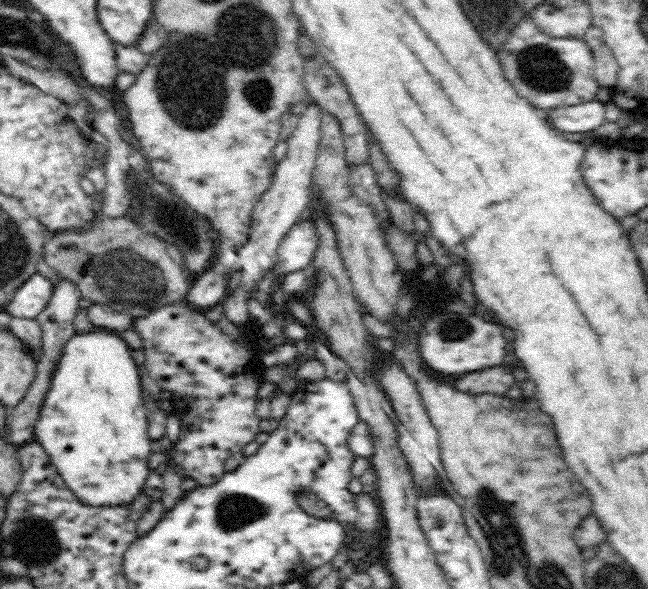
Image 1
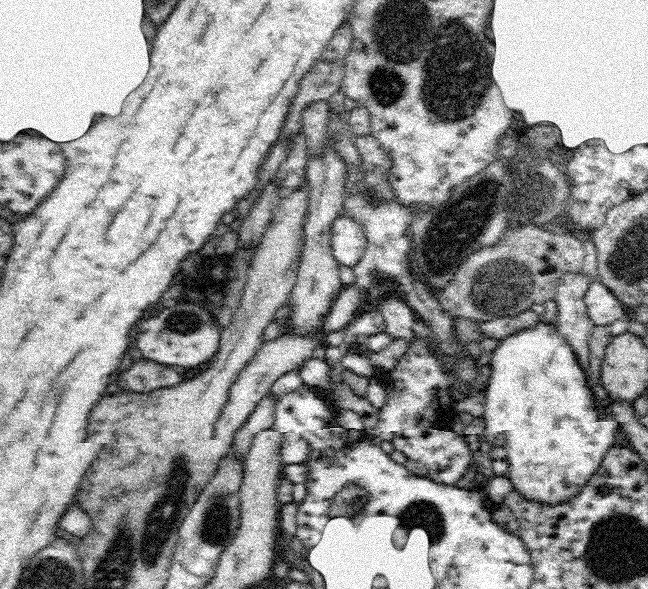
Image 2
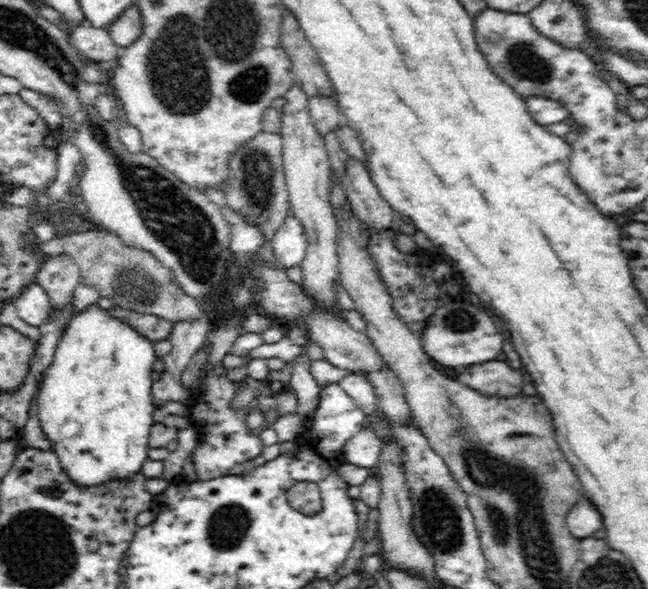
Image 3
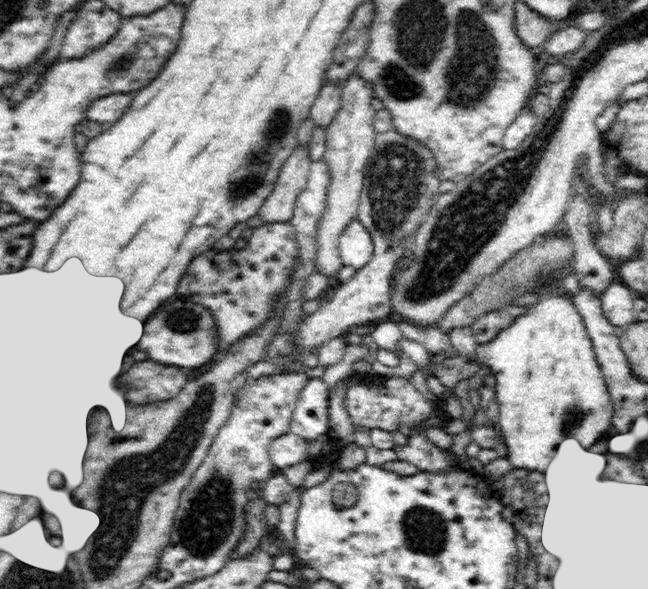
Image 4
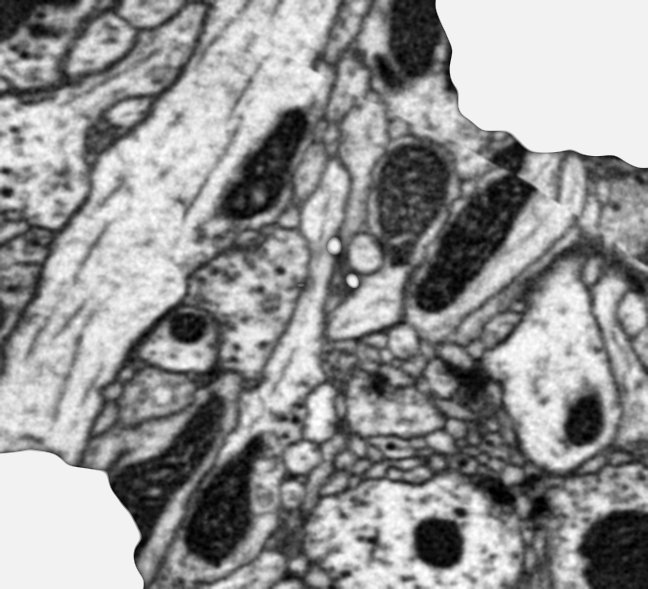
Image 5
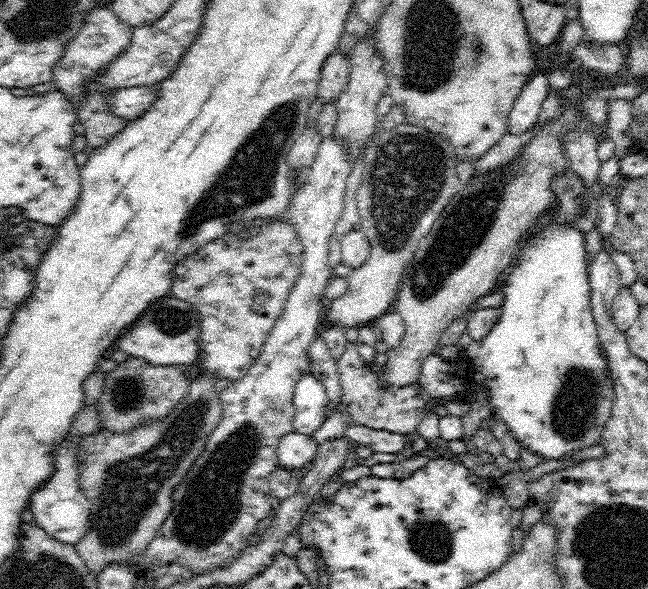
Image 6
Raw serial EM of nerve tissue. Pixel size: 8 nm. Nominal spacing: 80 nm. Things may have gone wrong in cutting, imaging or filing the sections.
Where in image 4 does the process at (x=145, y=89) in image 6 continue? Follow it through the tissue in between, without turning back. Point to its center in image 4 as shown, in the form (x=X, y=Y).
(x=110, y=109)

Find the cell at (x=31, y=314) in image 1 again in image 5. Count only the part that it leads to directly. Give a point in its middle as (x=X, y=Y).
(x=633, y=316)

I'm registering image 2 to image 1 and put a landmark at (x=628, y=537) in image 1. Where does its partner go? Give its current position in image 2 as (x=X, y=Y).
(x=36, y=529)

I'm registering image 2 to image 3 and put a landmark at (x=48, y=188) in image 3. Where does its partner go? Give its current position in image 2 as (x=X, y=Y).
(x=589, y=189)

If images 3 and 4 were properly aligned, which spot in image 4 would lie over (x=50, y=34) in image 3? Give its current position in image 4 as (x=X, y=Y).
(x=597, y=34)

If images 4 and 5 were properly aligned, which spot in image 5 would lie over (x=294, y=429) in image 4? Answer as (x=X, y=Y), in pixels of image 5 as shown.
(x=304, y=436)

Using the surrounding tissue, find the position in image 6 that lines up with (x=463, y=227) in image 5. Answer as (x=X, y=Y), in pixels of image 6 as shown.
(x=453, y=220)

